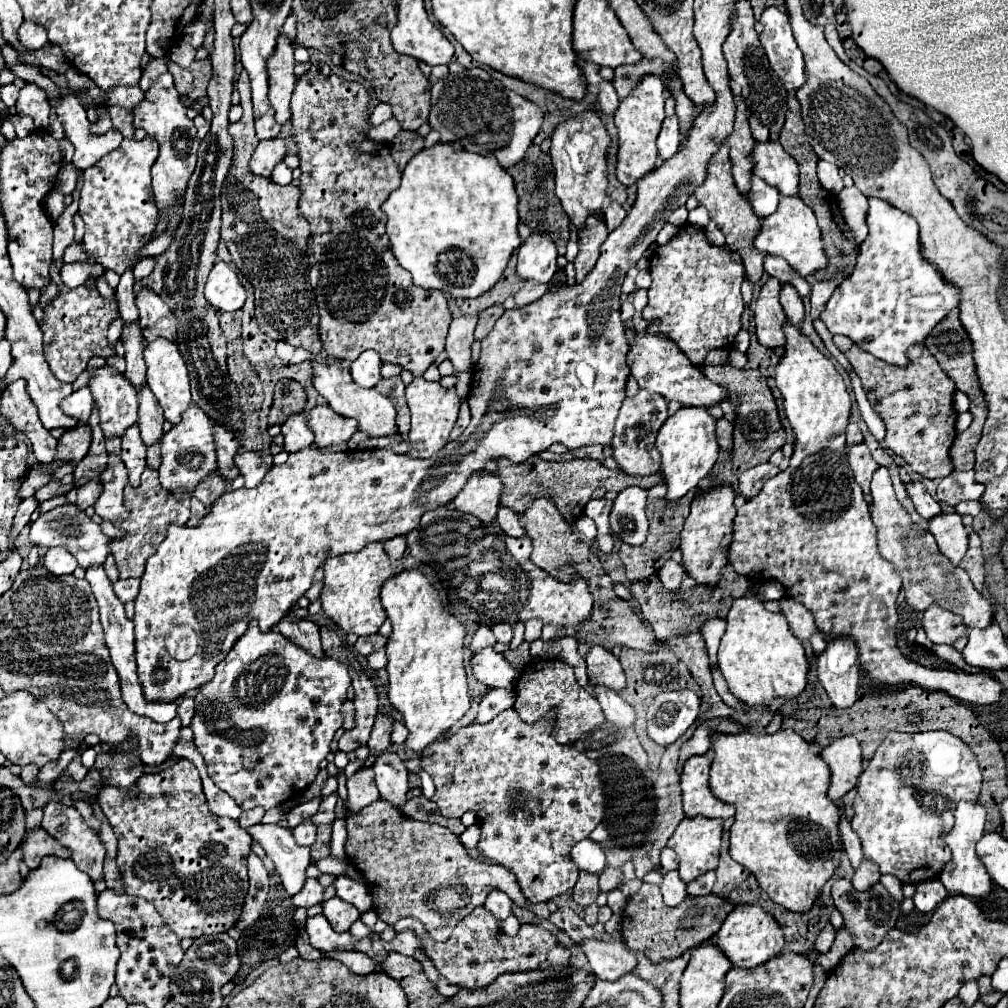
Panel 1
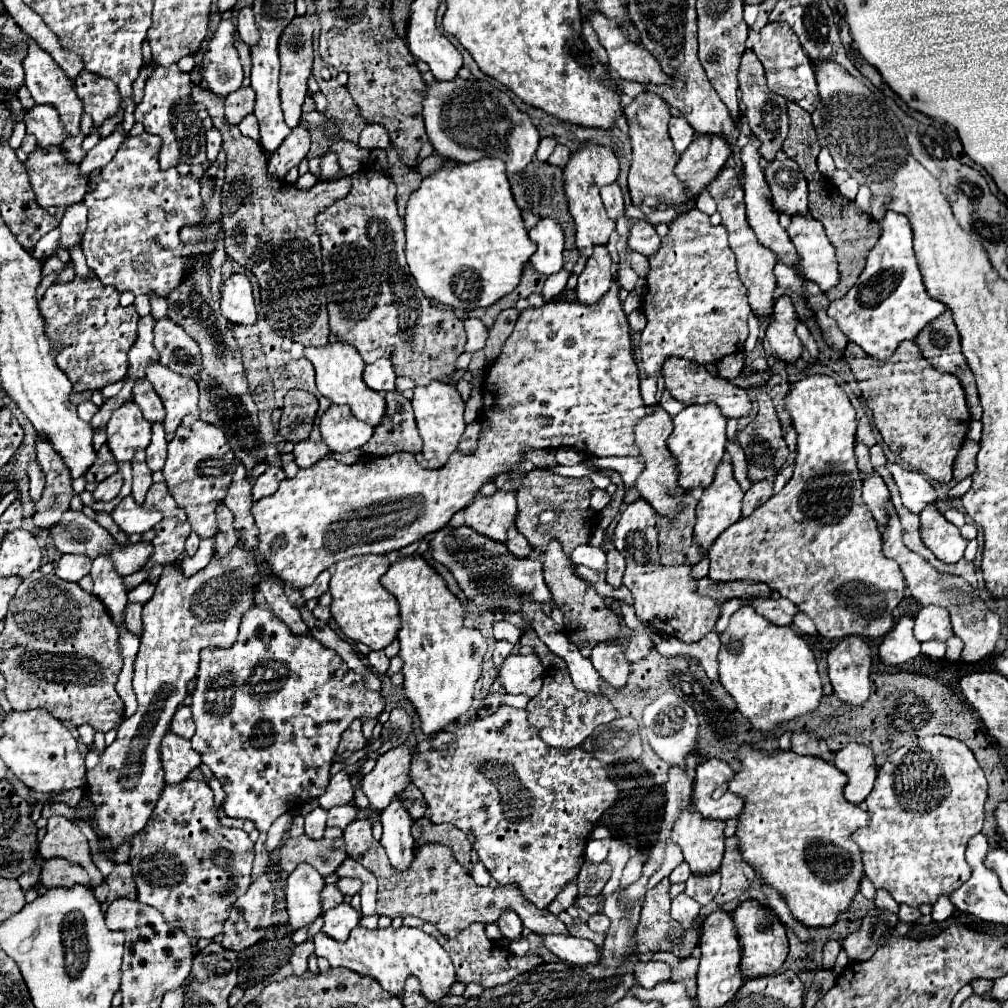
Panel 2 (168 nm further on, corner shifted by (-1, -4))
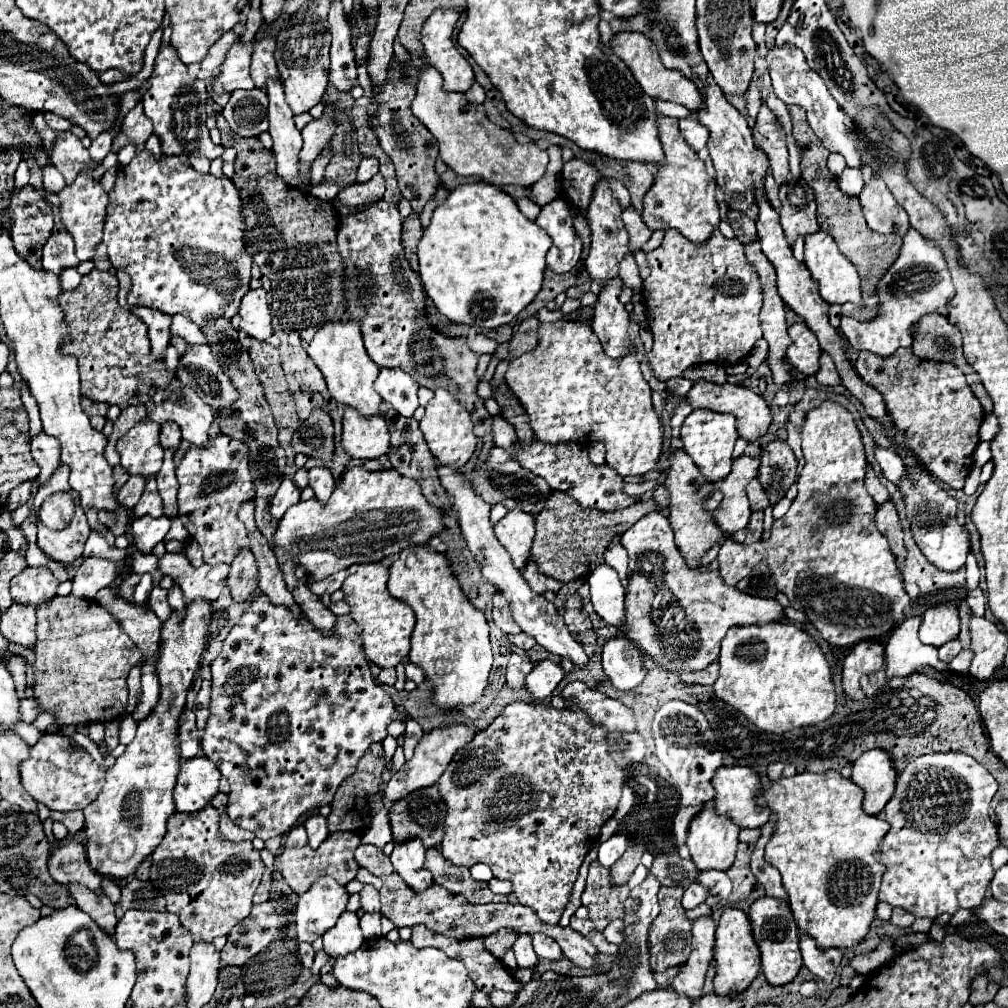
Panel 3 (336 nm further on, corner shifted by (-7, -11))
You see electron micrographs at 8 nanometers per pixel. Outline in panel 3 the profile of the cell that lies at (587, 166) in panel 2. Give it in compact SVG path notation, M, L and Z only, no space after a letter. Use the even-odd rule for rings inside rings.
M602 177L594 187L594 195L592 195L588 211L586 211L586 221L588 221L590 231L592 231L592 245L590 245L590 253L584 261L584 267L590 273L590 277L594 277L594 279L606 281L610 277L616 277L618 275L618 263L624 257L624 253L628 253L628 233L624 229L620 215L622 215L622 209L618 205L618 201L612 197L610 181Z

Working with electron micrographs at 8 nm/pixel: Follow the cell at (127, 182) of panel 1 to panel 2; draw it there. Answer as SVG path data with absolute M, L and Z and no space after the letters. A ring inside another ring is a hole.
M144 132L142 136L126 136L120 144L114 158L100 170L92 174L92 192L86 194L84 204L88 206L88 228L82 236L82 250L88 260L88 268L98 274L104 286L114 286L118 292L132 292L132 294L156 294L166 298L174 288L184 282L186 274L192 272L194 264L190 262L192 256L204 256L202 262L208 262L210 254L214 252L214 242L218 240L220 226L206 226L206 212L204 202L200 198L200 180L194 180L192 174L182 176L176 167L166 171L158 166L158 152L162 140L158 136L150 136ZM184 226L202 226L204 236L198 244L186 246L180 240L180 230Z

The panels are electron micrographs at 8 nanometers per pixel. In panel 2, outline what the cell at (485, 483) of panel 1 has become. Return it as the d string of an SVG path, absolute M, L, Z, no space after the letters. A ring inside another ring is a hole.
M496 492L466 508L466 524L494 542L506 542L506 532L514 526L516 514L516 496L512 492Z

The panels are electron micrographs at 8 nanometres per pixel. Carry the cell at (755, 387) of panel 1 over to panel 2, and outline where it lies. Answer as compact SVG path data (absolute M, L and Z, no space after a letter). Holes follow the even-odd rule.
M758 390L756 394L756 404L758 404L758 414L756 418L744 428L738 432L738 442L740 446L744 448L746 452L746 460L748 460L748 476L752 482L758 482L758 480L772 480L778 470L782 468L782 464L786 462L788 458L788 446L782 438L782 430L780 430L780 420L776 416L776 410L774 410L774 404L772 404L772 398L766 394L766 390Z

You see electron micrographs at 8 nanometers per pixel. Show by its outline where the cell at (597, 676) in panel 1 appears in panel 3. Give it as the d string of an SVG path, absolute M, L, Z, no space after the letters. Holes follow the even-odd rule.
M616 637L604 643L602 667L618 691L634 689L646 675L640 649L634 647L626 637Z

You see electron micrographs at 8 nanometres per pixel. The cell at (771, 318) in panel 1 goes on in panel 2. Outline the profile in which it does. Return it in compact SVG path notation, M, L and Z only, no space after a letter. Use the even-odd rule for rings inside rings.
M782 296L774 304L774 316L768 324L766 336L764 336L764 350L768 356L780 358L788 364L794 364L804 346L796 336L796 326L798 326L798 316L794 312L792 300L788 296Z

